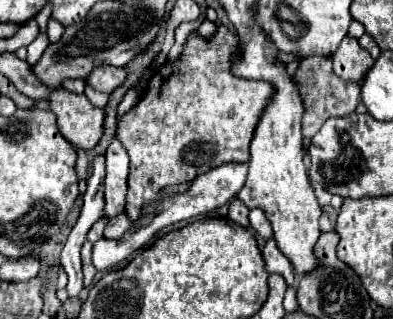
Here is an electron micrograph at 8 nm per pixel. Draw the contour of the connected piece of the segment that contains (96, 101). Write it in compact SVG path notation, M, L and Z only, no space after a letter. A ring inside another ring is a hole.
M86 82L86 90L84 90L84 94L88 96L88 100L94 104L94 106L100 106L100 108L104 108L106 104L108 104L108 100L110 100L110 94L100 94L100 92L94 92L94 88Z

